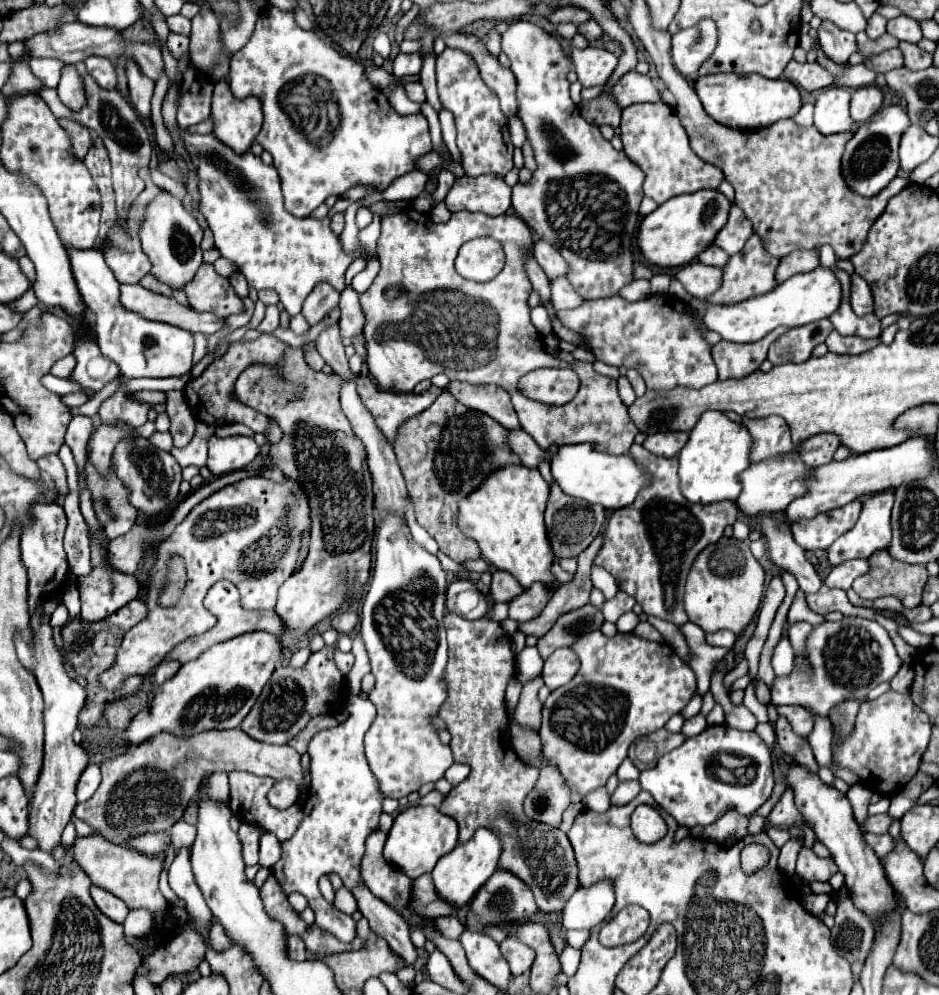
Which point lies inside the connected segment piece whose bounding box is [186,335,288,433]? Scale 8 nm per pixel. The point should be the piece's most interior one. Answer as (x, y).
(211, 397)

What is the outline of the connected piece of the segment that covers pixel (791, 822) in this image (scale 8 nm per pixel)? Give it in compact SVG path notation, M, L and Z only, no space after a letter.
M788 789L782 799L778 801L778 805L772 809L772 813L766 817L768 825L772 827L794 827L794 825L800 825L800 827L810 827L808 821L802 817L802 813L796 809L794 805L794 795L792 791Z

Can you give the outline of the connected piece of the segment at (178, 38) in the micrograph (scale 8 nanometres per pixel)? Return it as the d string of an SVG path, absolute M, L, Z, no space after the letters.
M170 31L168 39L166 39L166 45L168 45L170 53L172 53L176 59L180 59L180 57L184 57L184 55L188 53L190 39L188 39L186 35L178 35L178 33L172 33L172 31Z

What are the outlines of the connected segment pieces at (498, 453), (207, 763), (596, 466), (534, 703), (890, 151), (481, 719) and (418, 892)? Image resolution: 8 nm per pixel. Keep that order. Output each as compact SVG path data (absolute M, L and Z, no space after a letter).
M444 391L426 411L408 419L402 425L402 431L398 433L398 439L394 443L394 453L398 457L398 465L402 469L402 475L408 485L408 493L414 503L414 517L436 539L436 543L440 545L440 551L456 563L480 559L478 545L472 539L468 539L466 535L462 535L462 531L456 525L458 499L470 495L470 491L474 487L478 487L490 471L494 471L502 465L520 463L518 455L508 447L506 439L508 439L508 431L498 421L494 421L492 417L488 417L484 413L470 411L462 403L454 401L448 391Z
M242 729L204 731L194 737L174 737L160 733L144 745L130 747L112 761L104 761L100 789L86 801L76 805L74 815L94 827L104 839L116 845L128 845L132 837L144 833L168 831L182 819L190 799L198 793L202 779L218 771L248 771L254 775L268 775L272 779L294 779L300 787L298 805L304 803L306 791L302 783L300 753L290 745L270 745L250 739Z
M562 445L558 449L558 455L554 455L552 477L562 487L562 491L570 497L584 499L588 503L600 503L604 507L620 509L624 505L630 505L638 491L648 487L652 477L644 473L630 455L610 455L602 451L594 451L592 445Z
M542 673L536 675L530 683L524 683L524 689L522 689L522 695L520 695L520 701L514 709L514 723L518 723L520 727L528 727L528 729L534 729L538 731L540 729L540 709L542 709L542 703L538 701L538 689L542 687Z
M888 105L858 127L858 131L846 143L846 151L842 155L842 175L854 193L862 197L874 197L898 175L898 143L908 125L910 119L906 109L902 105Z
M488 593L488 611L476 621L468 621L456 613L448 617L450 659L446 669L448 699L440 709L440 719L446 721L452 735L452 753L456 763L468 763L470 775L460 785L452 787L440 811L452 817L460 827L460 843L466 843L478 827L494 829L502 839L502 855L498 869L506 869L520 877L536 897L540 911L560 911L578 885L578 867L568 837L554 827L526 819L522 803L532 791L538 769L522 763L512 749L508 733L506 687L516 677L516 659L512 639L498 621L490 619L494 599Z
M422 875L422 877L414 879L410 909L422 917L440 917L440 915L456 913L452 905L448 905L446 901L442 901L438 897L438 893L434 893L430 875Z

